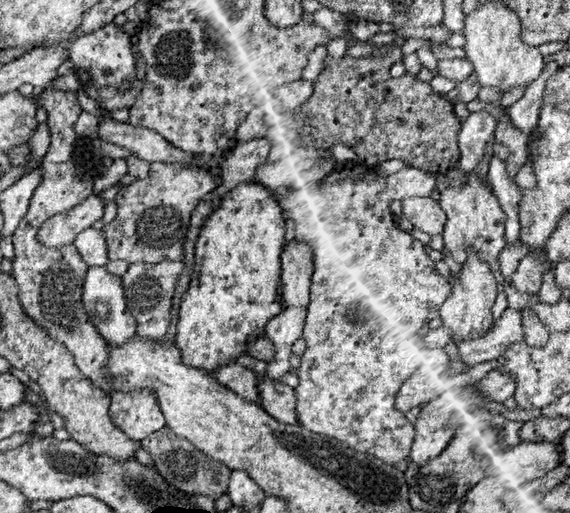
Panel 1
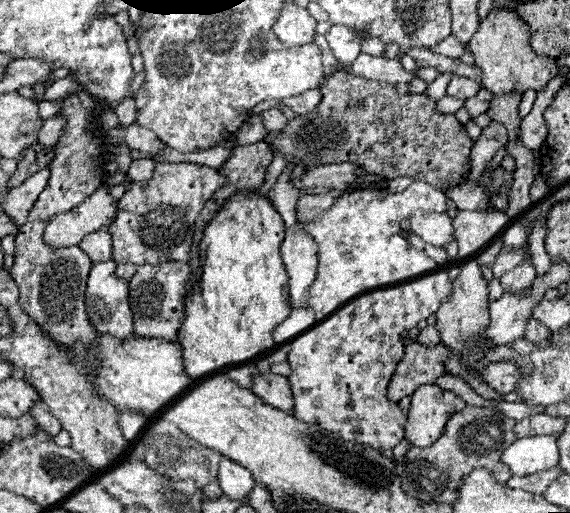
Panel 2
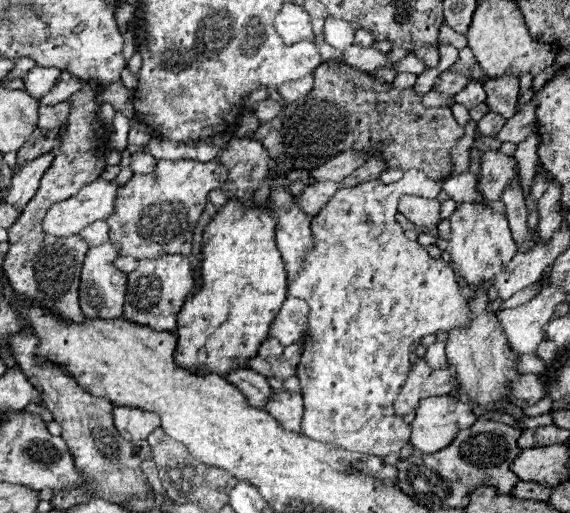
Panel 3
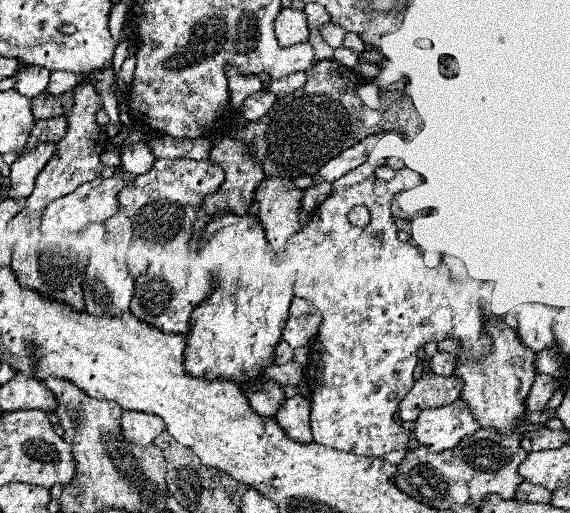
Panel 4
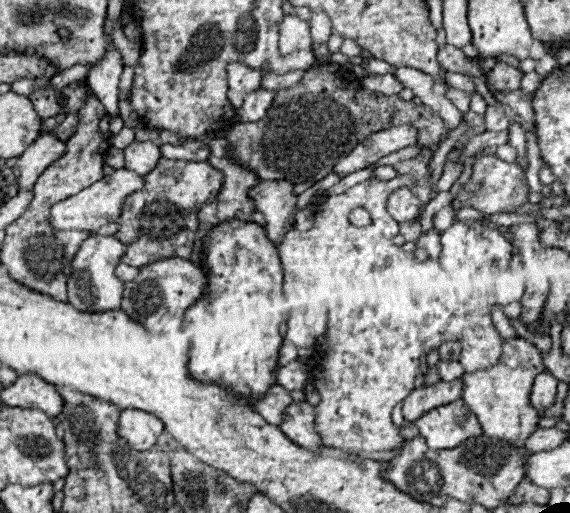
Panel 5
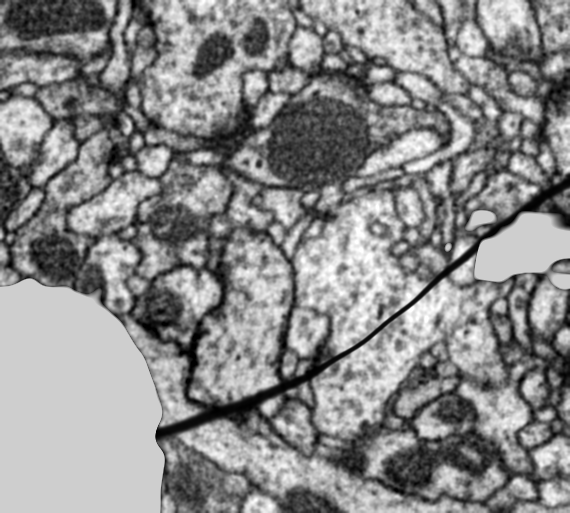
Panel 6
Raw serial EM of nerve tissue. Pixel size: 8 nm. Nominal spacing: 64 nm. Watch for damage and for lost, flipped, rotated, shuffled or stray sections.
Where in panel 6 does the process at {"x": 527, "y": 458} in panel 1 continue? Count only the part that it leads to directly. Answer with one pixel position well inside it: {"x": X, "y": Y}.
{"x": 559, "y": 458}

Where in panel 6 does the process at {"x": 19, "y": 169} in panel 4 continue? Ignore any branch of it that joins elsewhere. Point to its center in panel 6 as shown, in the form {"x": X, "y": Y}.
{"x": 60, "y": 148}

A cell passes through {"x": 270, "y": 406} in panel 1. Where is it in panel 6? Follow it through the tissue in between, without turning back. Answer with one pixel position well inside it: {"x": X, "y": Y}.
{"x": 295, "y": 425}

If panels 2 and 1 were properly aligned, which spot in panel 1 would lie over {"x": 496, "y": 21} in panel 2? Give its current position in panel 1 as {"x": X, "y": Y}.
{"x": 488, "y": 8}

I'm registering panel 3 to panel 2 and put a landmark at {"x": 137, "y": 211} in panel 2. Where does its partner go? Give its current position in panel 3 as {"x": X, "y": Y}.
{"x": 132, "y": 204}

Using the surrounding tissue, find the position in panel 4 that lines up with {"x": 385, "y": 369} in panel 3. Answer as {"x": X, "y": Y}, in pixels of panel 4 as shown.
{"x": 391, "y": 370}

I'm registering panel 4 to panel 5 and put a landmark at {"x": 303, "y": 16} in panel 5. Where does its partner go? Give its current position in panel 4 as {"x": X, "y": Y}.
{"x": 303, "y": 14}

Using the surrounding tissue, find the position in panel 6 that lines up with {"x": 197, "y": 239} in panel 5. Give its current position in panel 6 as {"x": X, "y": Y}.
{"x": 208, "y": 246}

